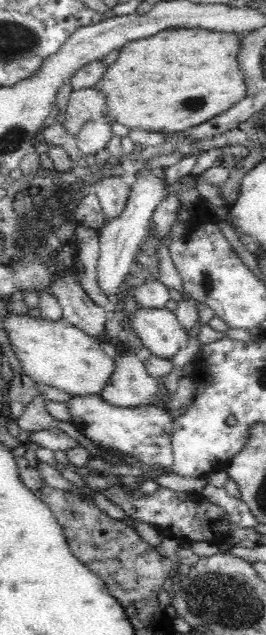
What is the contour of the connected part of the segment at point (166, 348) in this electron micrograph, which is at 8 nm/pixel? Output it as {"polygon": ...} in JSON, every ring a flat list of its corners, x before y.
{"polygon":[[139,308,129,318,135,336,153,356,171,359,191,341,174,311,166,308]]}

